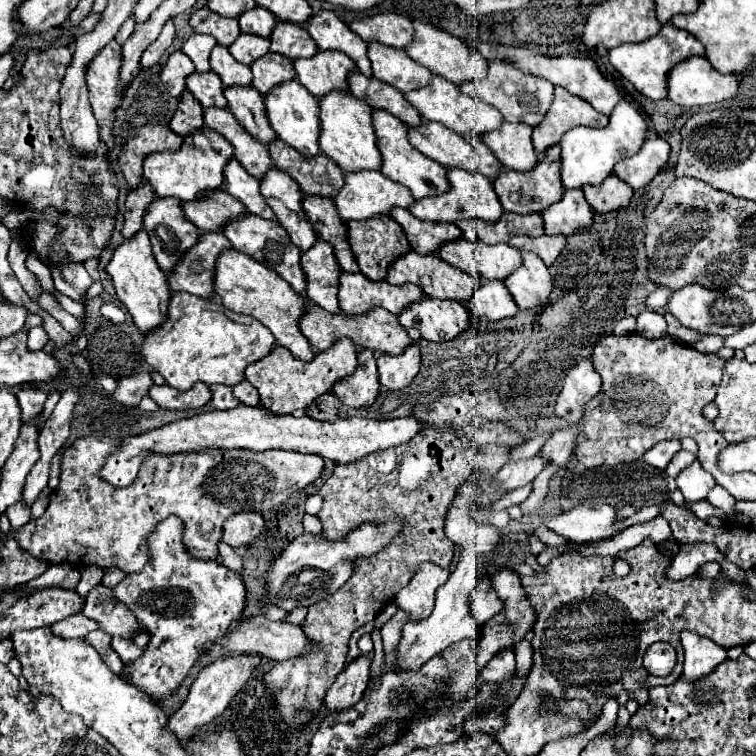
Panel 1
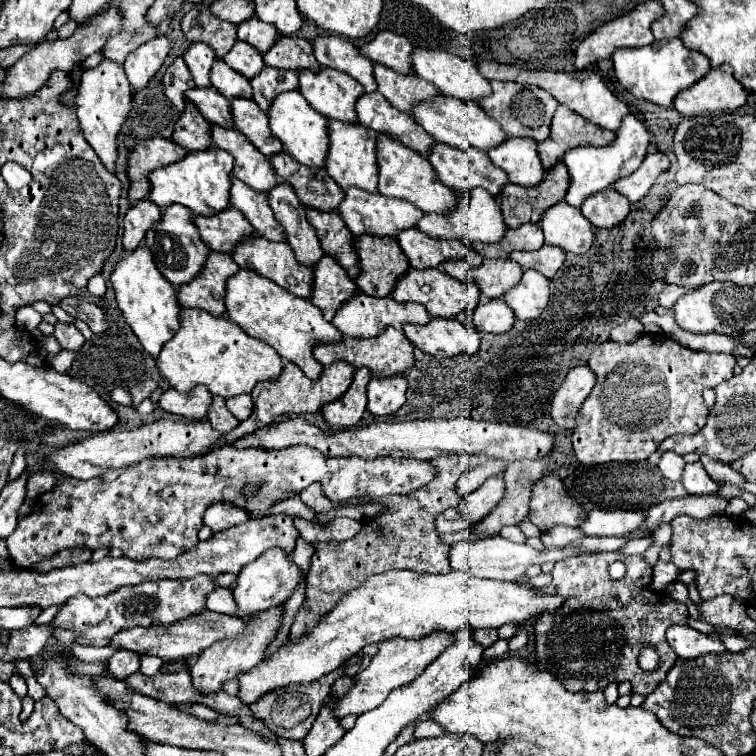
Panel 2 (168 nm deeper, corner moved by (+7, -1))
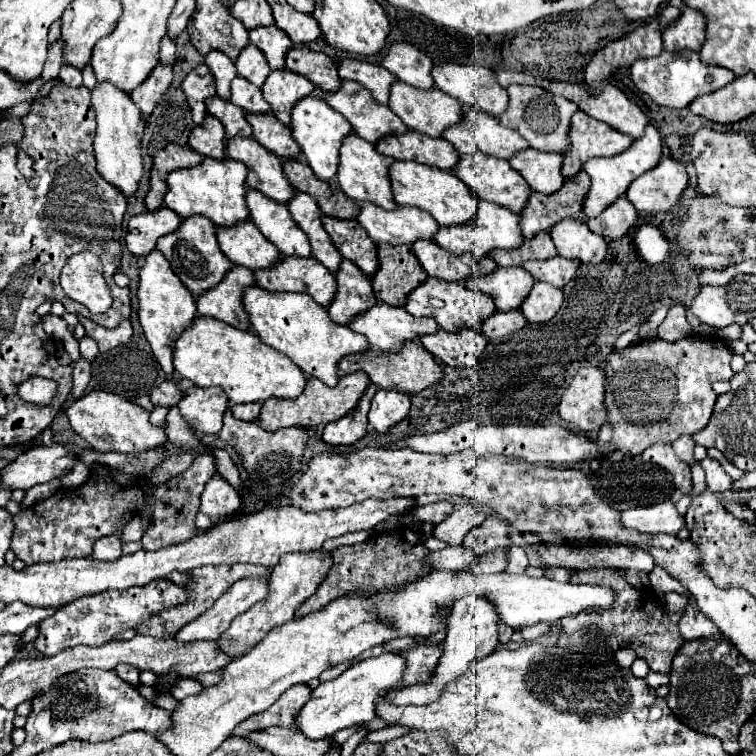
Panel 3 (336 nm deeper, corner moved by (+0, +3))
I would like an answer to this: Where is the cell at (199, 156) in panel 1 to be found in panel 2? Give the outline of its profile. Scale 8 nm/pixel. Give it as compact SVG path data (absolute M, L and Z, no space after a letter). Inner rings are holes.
M208 148L204 152L190 152L184 160L158 168L150 172L150 200L160 206L168 208L170 204L182 204L192 210L196 216L212 216L228 208L230 204L230 172L234 166L234 158L220 148Z

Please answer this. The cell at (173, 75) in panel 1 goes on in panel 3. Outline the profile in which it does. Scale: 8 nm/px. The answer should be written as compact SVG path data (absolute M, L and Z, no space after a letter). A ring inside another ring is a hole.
M199 64L197 68L193 68L183 84L181 84L189 108L191 108L191 116L197 124L201 124L203 116L205 116L205 98L215 96L215 84L213 84L213 76L209 72L209 68L205 64Z

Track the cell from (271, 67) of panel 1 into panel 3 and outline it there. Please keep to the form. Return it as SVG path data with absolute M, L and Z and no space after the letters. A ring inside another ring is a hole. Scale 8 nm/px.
M273 70L265 84L261 86L265 100L271 104L273 108L273 116L289 126L289 108L293 108L293 104L299 98L305 98L313 92L313 84L309 80L305 80L305 76L289 72L289 70Z

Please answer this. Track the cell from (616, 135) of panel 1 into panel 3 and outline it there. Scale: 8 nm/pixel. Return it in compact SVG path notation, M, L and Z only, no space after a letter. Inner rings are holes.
M649 124L645 128L645 136L639 138L639 140L633 140L633 144L625 152L609 156L609 158L591 158L591 160L587 160L585 166L583 166L583 170L591 178L591 188L585 194L585 200L583 200L583 206L581 206L583 214L587 218L599 216L601 208L607 208L607 204L611 204L613 200L617 200L617 196L623 196L625 190L629 188L629 184L637 176L641 176L643 172L647 172L649 168L653 168L659 162L659 158L661 158L661 136L655 130L655 126Z

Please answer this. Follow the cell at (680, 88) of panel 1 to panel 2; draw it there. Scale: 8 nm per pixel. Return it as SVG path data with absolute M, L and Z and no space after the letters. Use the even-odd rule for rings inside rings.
M722 66L710 70L700 82L682 90L674 108L682 116L702 116L702 114L720 114L720 112L736 112L746 104L748 92L734 78L730 66Z

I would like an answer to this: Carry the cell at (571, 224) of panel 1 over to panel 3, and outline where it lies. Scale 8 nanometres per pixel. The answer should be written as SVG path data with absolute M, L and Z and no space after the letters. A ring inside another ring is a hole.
M567 218L549 230L557 252L565 258L575 258L579 262L597 264L605 258L607 242L601 234L589 230L589 226L579 218Z

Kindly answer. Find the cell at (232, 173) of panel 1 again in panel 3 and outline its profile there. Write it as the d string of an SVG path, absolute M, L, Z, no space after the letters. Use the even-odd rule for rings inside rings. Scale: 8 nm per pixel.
M249 188L247 206L251 210L251 220L261 230L261 234L271 240L281 254L311 256L311 246L305 232L293 222L287 204L277 204L265 194Z

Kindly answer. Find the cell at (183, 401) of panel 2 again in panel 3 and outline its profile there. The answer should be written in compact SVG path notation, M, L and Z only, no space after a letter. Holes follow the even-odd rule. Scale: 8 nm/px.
M187 388L181 396L181 402L177 408L181 410L181 416L189 422L191 428L203 434L217 434L223 426L221 418L227 408L227 396L223 388Z

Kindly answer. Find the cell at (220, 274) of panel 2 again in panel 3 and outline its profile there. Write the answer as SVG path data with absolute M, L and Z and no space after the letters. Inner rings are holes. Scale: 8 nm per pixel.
M233 266L221 284L197 296L197 312L227 322L239 330L251 330L249 318L243 310L243 288L251 284L255 284L253 272L245 266Z

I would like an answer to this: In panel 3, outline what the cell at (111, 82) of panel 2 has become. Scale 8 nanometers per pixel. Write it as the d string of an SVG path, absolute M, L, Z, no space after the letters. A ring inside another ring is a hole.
M97 82L91 90L91 104L95 110L97 120L97 134L95 134L95 158L97 158L97 170L105 180L115 184L125 196L131 196L137 190L137 184L143 176L143 158L141 158L141 136L145 130L145 122L141 118L141 110L131 100L127 92L121 88L115 88L111 82Z

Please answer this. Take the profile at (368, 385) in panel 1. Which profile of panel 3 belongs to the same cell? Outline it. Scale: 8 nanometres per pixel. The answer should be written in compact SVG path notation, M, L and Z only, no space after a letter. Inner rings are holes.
M369 384L357 406L345 414L341 420L333 420L323 430L323 440L327 444L353 444L367 432L367 412L369 412L369 400L377 392L375 384Z

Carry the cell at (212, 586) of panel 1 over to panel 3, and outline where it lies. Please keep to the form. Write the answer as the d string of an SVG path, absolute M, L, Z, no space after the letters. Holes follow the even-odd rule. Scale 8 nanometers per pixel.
M157 580L153 584L147 584L145 588L127 588L125 592L87 594L57 608L53 616L45 618L39 624L39 638L35 640L35 648L45 656L53 656L77 644L103 646L111 642L117 634L123 634L125 630L131 630L131 628L135 630L139 624L159 614L161 610L175 608L185 602L187 602L185 588L169 580Z

